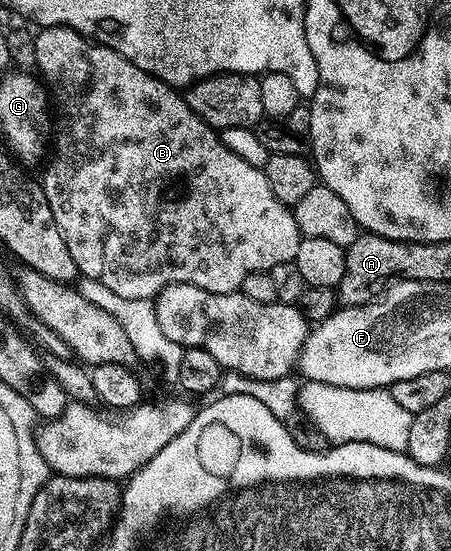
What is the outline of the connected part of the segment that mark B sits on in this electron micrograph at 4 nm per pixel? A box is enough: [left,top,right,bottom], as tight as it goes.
[34,26,302,300]

